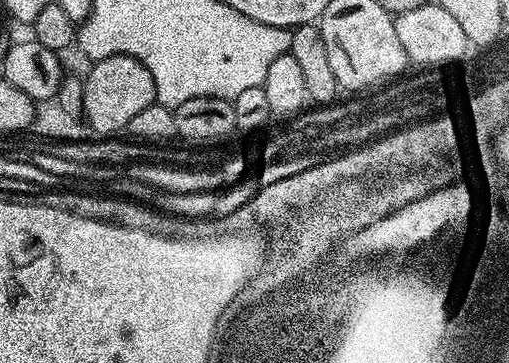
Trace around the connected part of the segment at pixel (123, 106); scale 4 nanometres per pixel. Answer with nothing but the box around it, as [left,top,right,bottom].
[82,56,156,134]

